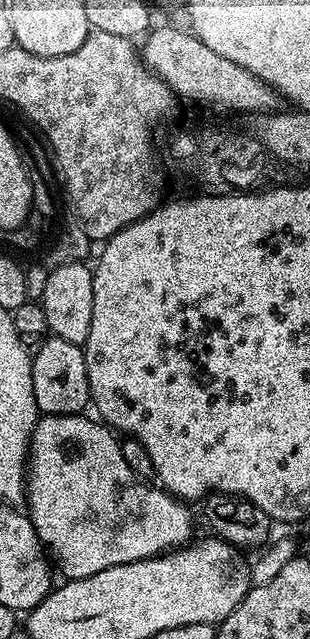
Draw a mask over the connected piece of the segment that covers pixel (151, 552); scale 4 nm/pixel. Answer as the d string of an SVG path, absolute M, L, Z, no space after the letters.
M40 415L28 447L26 514L47 554L61 563L65 580L85 579L114 565L152 559L194 539L192 511L188 508L191 506L163 487L138 478L134 469L126 465L126 457L122 457L121 440L103 422L86 416Z

